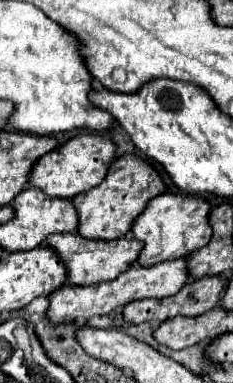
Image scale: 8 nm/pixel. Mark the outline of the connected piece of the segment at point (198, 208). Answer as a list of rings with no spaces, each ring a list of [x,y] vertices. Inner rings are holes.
[[[162,193],[158,197],[154,197],[132,225],[134,239],[144,243],[138,263],[144,267],[150,267],[150,265],[156,265],[162,261],[188,257],[190,253],[204,247],[212,237],[212,227],[208,223],[210,209],[212,209],[212,205],[208,203],[208,199],[196,197],[196,195]]]

